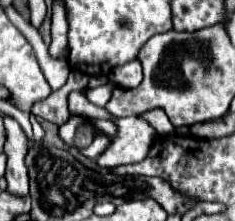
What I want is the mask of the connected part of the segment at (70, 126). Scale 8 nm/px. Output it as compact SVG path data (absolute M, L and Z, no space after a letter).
M70 116L70 120L58 128L58 134L60 134L60 138L62 138L62 142L64 142L66 146L70 146L70 148L78 148L78 146L74 144L74 130L76 130L80 124L82 124L82 118L78 118L78 116Z

